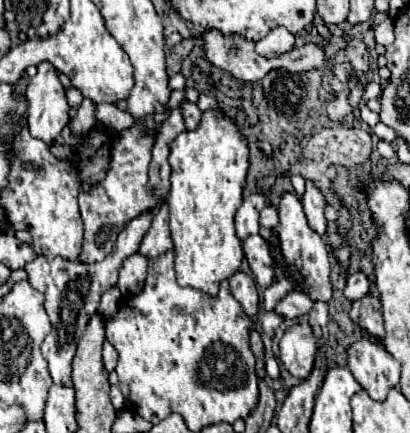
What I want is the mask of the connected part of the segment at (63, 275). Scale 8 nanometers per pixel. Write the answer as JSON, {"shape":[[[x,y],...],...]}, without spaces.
{"shape":[[[145,212],[137,218],[133,218],[129,222],[129,228],[125,228],[119,234],[119,238],[113,246],[113,252],[101,262],[77,266],[77,262],[69,262],[61,256],[57,256],[57,258],[37,256],[33,262],[29,262],[25,266],[25,272],[29,276],[29,284],[35,290],[45,294],[45,310],[51,320],[51,332],[45,336],[41,352],[43,352],[45,360],[49,362],[49,372],[51,372],[53,382],[71,386],[71,360],[75,356],[77,342],[83,336],[89,318],[97,312],[101,294],[117,284],[117,274],[121,268],[121,262],[137,252],[141,238],[145,236],[145,232],[151,226],[151,216],[153,216],[153,212]]]}

